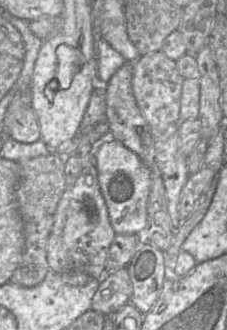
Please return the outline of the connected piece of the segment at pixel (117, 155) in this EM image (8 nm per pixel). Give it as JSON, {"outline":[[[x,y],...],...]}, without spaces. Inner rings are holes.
{"outline":[[[110,131],[93,144],[92,156],[97,160],[100,190],[115,233],[144,233],[147,227],[147,203],[152,185],[150,170],[134,152],[116,140]]]}

